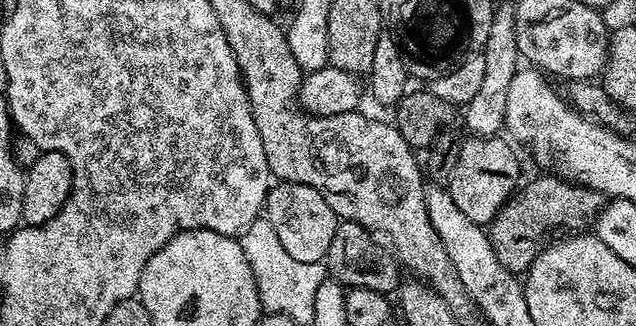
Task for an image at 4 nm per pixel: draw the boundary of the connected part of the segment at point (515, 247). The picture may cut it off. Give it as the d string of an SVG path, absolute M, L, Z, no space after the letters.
M559 174L535 176L525 184L503 205L503 209L489 225L491 245L501 266L516 274L526 273L531 267L535 255L544 243L543 235L546 232L551 232L554 228L563 228L559 230L566 230L571 234L578 233L586 229L583 228L586 224L587 227L594 225L595 218L605 203L602 192L596 192L581 183L574 183Z

